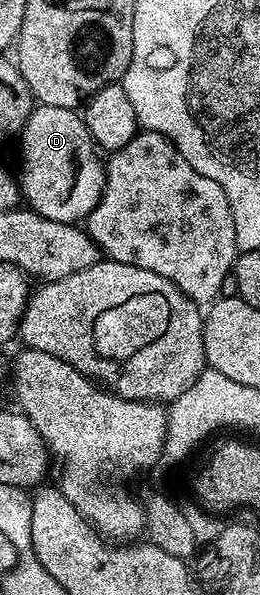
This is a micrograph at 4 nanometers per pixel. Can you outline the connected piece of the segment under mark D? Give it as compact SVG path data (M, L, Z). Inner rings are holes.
M36 106L23 126L22 139L21 195L26 206L49 221L78 224L86 220L103 196L105 163L99 160L84 116L70 107Z

